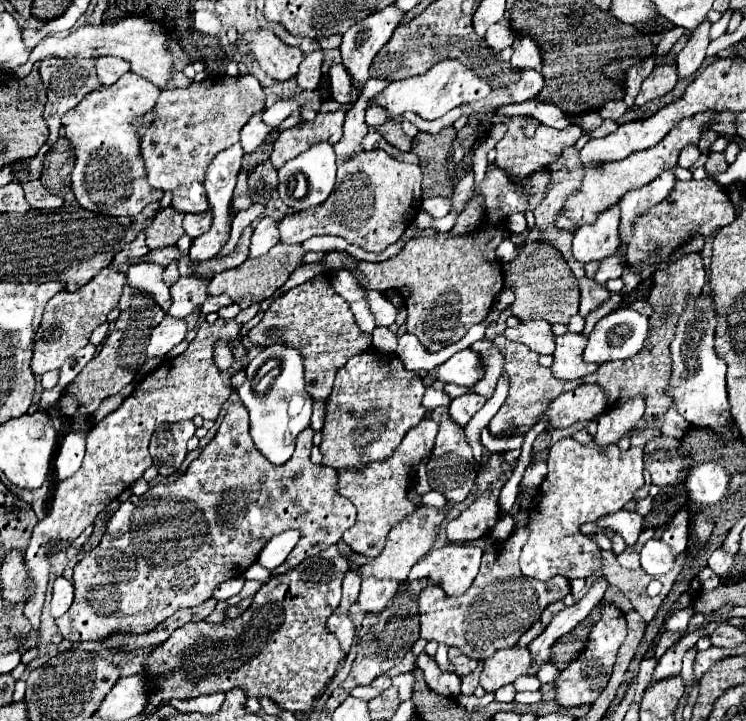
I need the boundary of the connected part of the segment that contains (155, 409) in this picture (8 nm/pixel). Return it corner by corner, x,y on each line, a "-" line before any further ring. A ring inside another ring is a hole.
234,319
230,321
216,321
214,325
202,321
198,335
194,341
188,345
188,349
178,355
176,359
164,361
160,367
156,367
152,373
144,377
144,381
124,399
124,403
104,417
100,423
96,423
86,441
86,455
82,461
82,467
68,479
60,481
50,515
40,521
34,527
30,545
26,549
26,563
30,569
30,575
36,583
34,597
30,603
24,607
24,615
32,625
32,631
26,639
20,641
20,649
28,651
36,647
36,635
40,627
40,613
44,605
44,595
46,595
46,583
48,583
48,545
58,545
66,547
70,545
92,521
96,515
112,501
116,499
122,491
126,491
134,481
142,477
142,473
152,465
152,457
148,453
148,443
152,433
164,425
164,423
178,423
184,419
194,419
200,415
202,419
212,419
216,421
220,415
222,405
228,401
232,395
232,377
242,371
242,363
238,361
240,357
246,355
246,347
242,343
242,325
238,325
-
218,341
234,343
232,353
234,353
234,363
228,369
218,369
214,363
214,345

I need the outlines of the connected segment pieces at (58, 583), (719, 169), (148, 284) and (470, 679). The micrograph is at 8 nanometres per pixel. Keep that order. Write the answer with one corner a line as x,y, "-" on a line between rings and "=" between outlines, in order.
58,577
54,581
54,593
52,593
52,615
58,619
62,613
66,613
72,605
72,599
74,599
74,585
68,579
=
710,153
704,167
708,169
708,173
724,173
728,168
724,153
=
138,263
138,265
132,265
128,269
126,277
128,277
128,283
134,289
142,289
144,287
150,295
154,295
156,303
160,303
160,307
164,311
168,311
168,307
172,303
172,297
170,297
170,285
164,283
162,273
164,273
162,265
=
478,661
476,671
474,671
474,673
468,673
466,679
462,679
462,683
468,685
468,695
474,695
474,689
476,689
476,685
478,685
478,675
480,675
482,667
484,667
484,661

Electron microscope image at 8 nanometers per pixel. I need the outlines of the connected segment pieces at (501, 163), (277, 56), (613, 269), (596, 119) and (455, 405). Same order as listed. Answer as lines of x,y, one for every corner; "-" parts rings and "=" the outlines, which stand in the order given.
522,115
510,117
510,121
504,123
506,125
506,135
496,143
496,153
498,153
496,155
496,165
502,171
506,171
510,179
524,179
524,177
532,175
534,171
548,167
562,153
562,149
566,145
574,145
580,139
580,135
582,135
582,129
578,125
570,125
566,129
558,131
558,129
552,129
552,127
546,127
546,125
540,123
536,127
536,133
532,137
528,137
524,133
526,119
528,117
522,117
=
272,29
244,33
238,41
238,47
244,57
252,55
262,71
274,81
288,81
296,77
298,65
304,59
304,53
298,47
290,47
280,41
=
620,245
618,251
616,251
616,255
612,259
606,259
604,263
600,263
600,269
598,269
594,281
600,283
600,285
606,285
608,279
620,277
624,267
626,267
626,263
624,263
624,245
=
588,111
580,117
580,127
584,131
594,131
594,129
600,127
600,123
602,123
602,117
600,117
598,111
=
466,393
462,397
456,397
450,405
450,417
454,423
458,423
460,427
466,427
468,421
474,417
474,413
486,403
484,395
478,393

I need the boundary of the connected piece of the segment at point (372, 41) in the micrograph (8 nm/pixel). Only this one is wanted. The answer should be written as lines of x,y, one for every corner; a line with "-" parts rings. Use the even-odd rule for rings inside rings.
394,3
368,15
366,19
354,23
346,33
340,45
344,67
354,77
354,85
364,85
370,75
370,63
374,55
390,41
394,29
400,25
404,11
400,11

